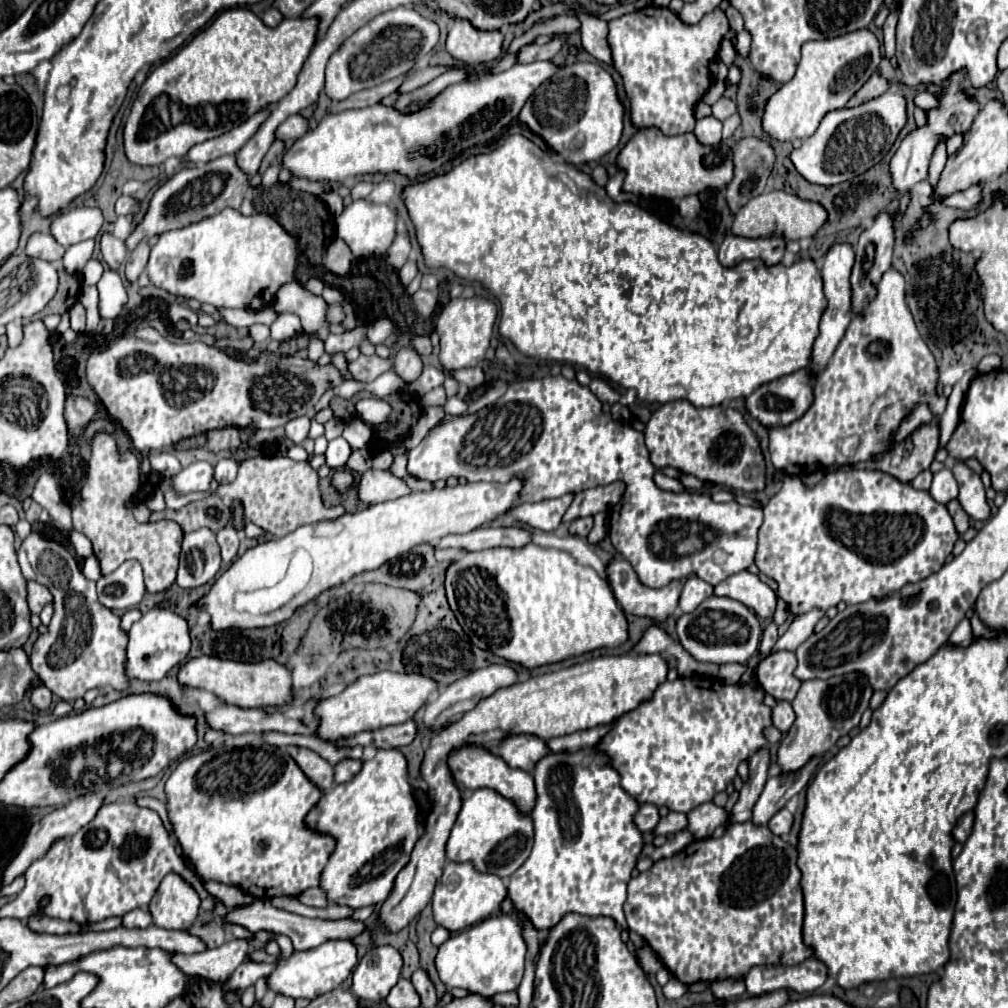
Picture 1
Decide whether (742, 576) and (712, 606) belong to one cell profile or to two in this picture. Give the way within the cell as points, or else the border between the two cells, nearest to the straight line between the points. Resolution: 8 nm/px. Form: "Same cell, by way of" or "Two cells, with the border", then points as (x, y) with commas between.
Two cells, with the border (714, 594), (741, 601), (743, 605), (752, 609), (763, 622)

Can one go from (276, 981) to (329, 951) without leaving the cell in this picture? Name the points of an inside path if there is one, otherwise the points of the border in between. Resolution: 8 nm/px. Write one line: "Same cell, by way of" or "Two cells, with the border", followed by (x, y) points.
Same cell, by way of (305, 963)

